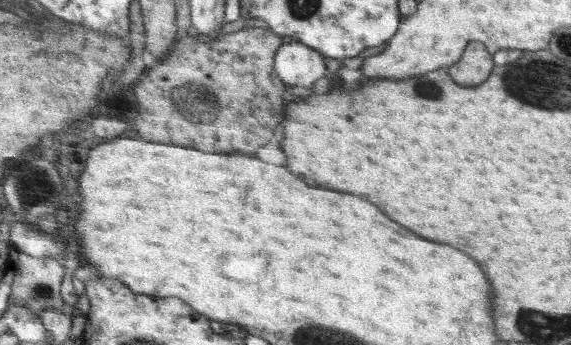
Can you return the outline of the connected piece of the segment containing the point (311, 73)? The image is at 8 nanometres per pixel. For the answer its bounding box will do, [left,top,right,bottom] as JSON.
[275,40,328,92]

